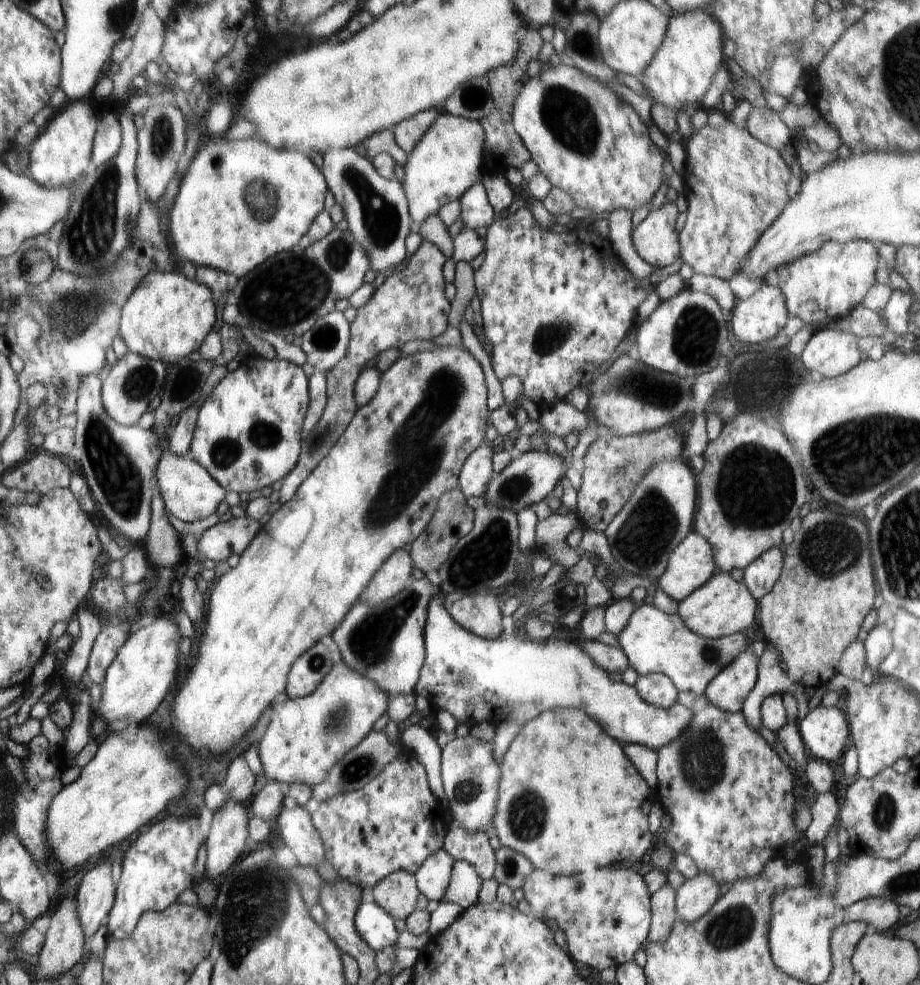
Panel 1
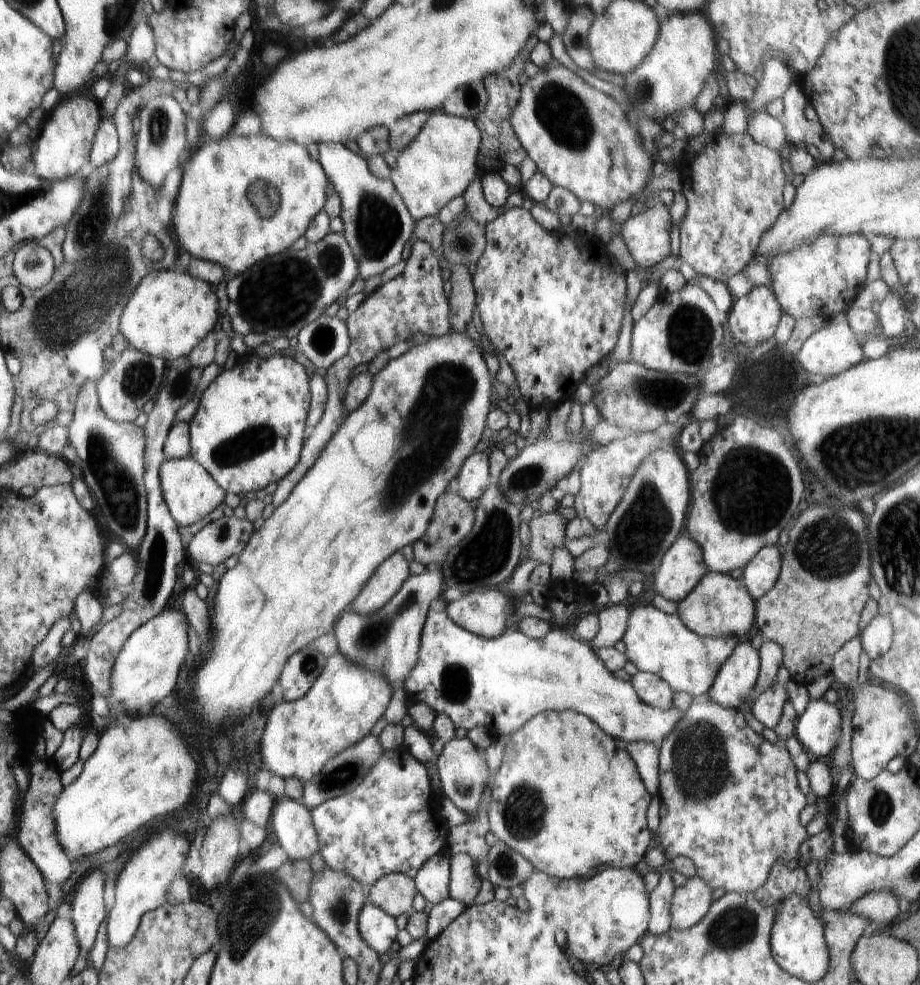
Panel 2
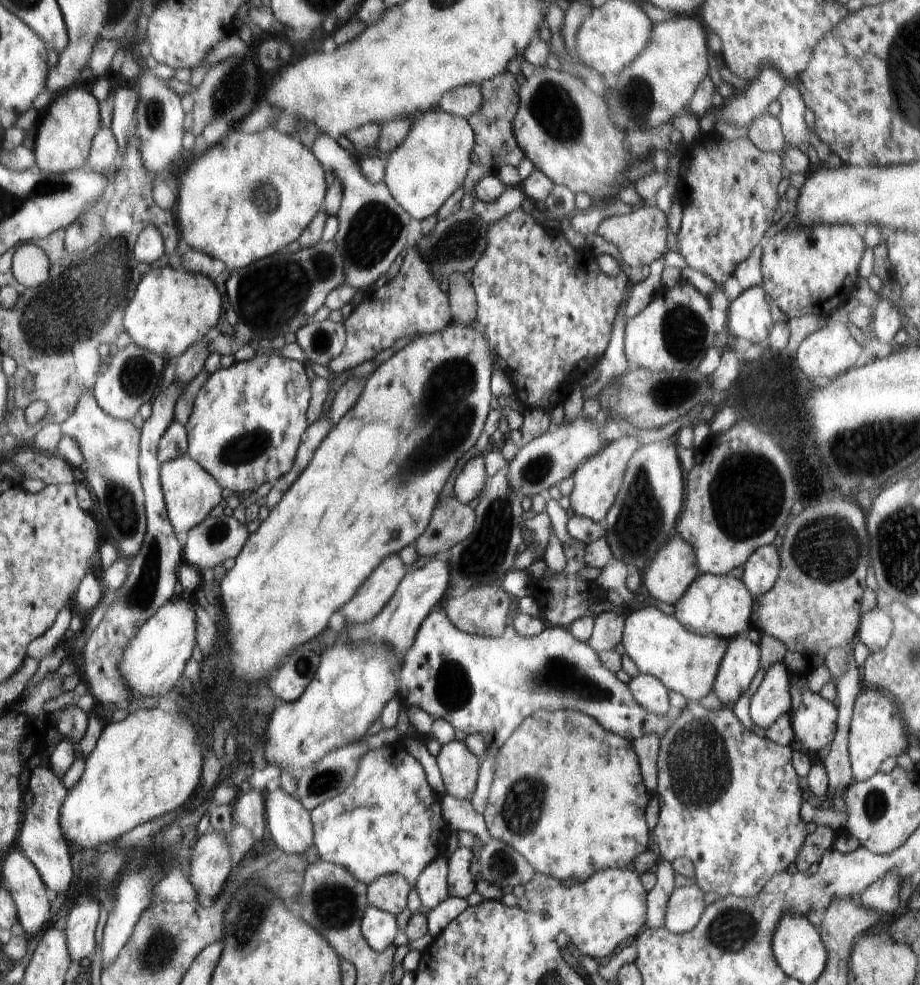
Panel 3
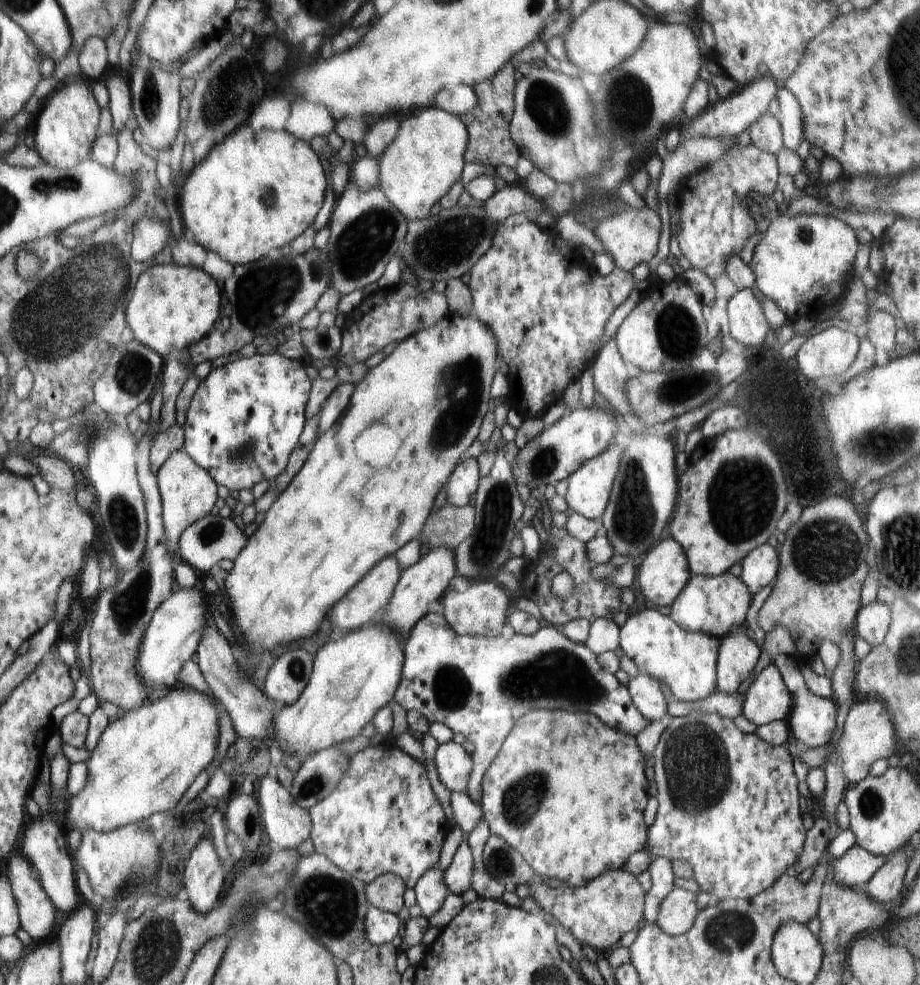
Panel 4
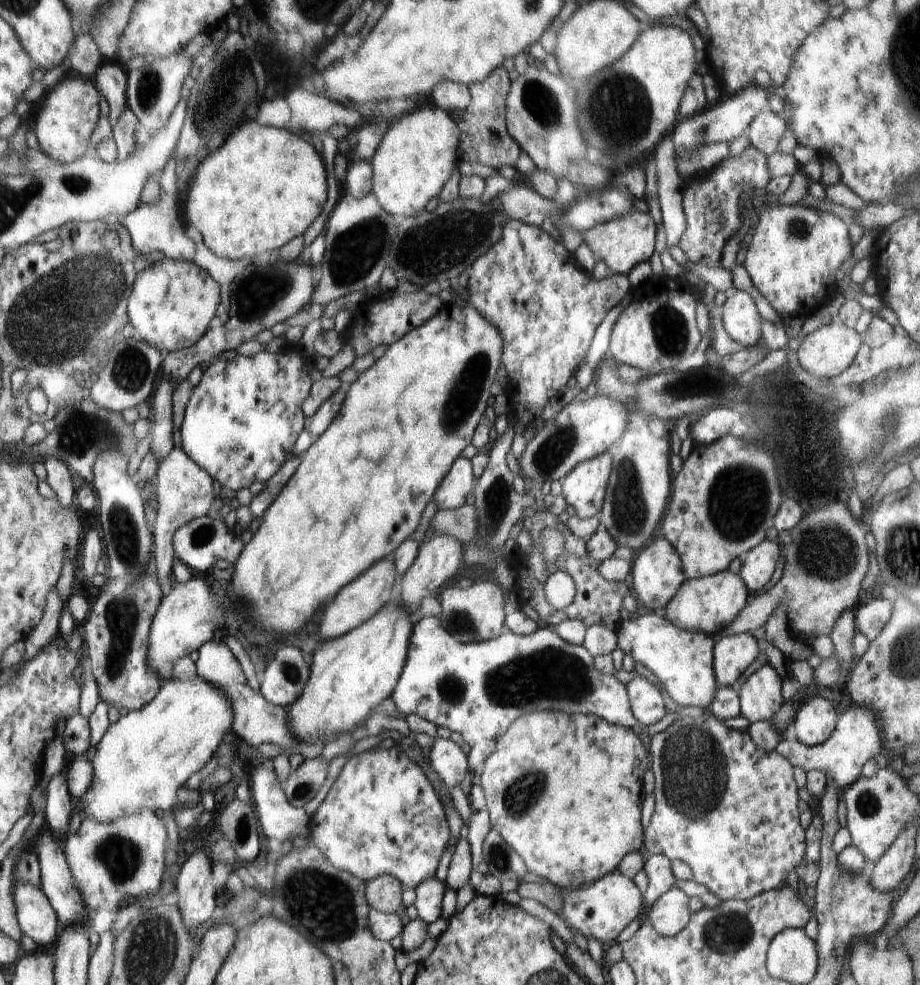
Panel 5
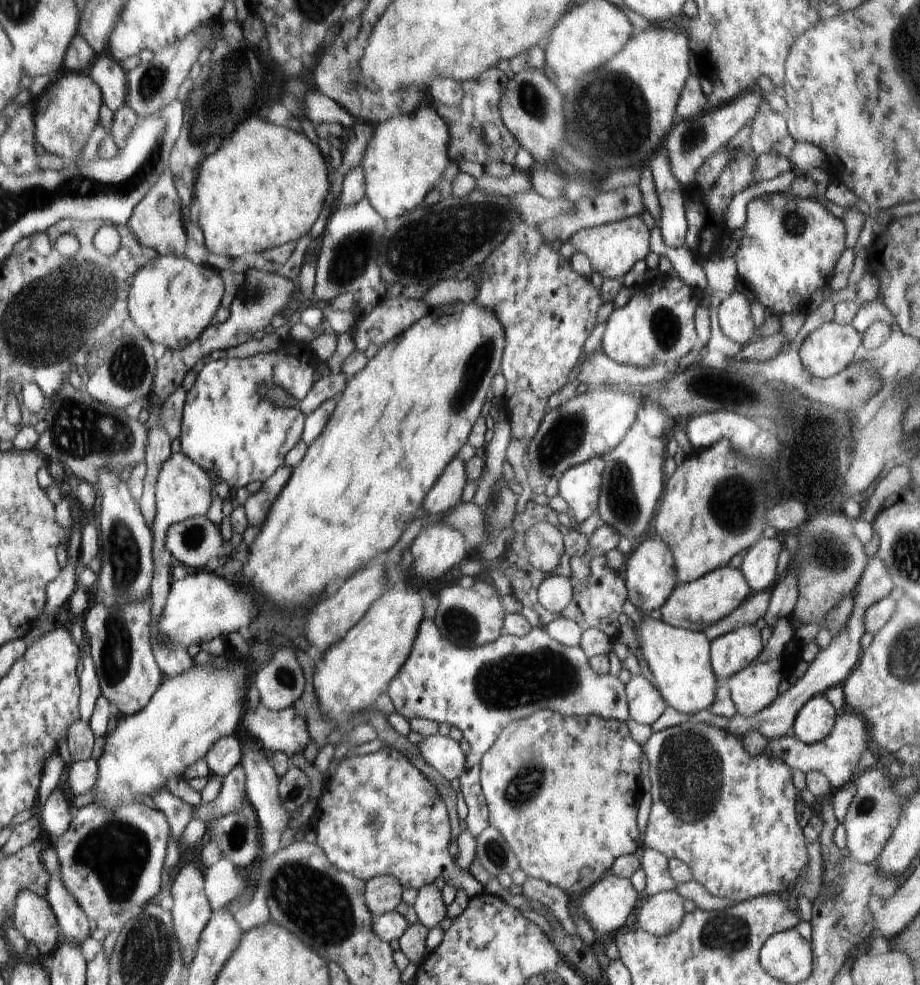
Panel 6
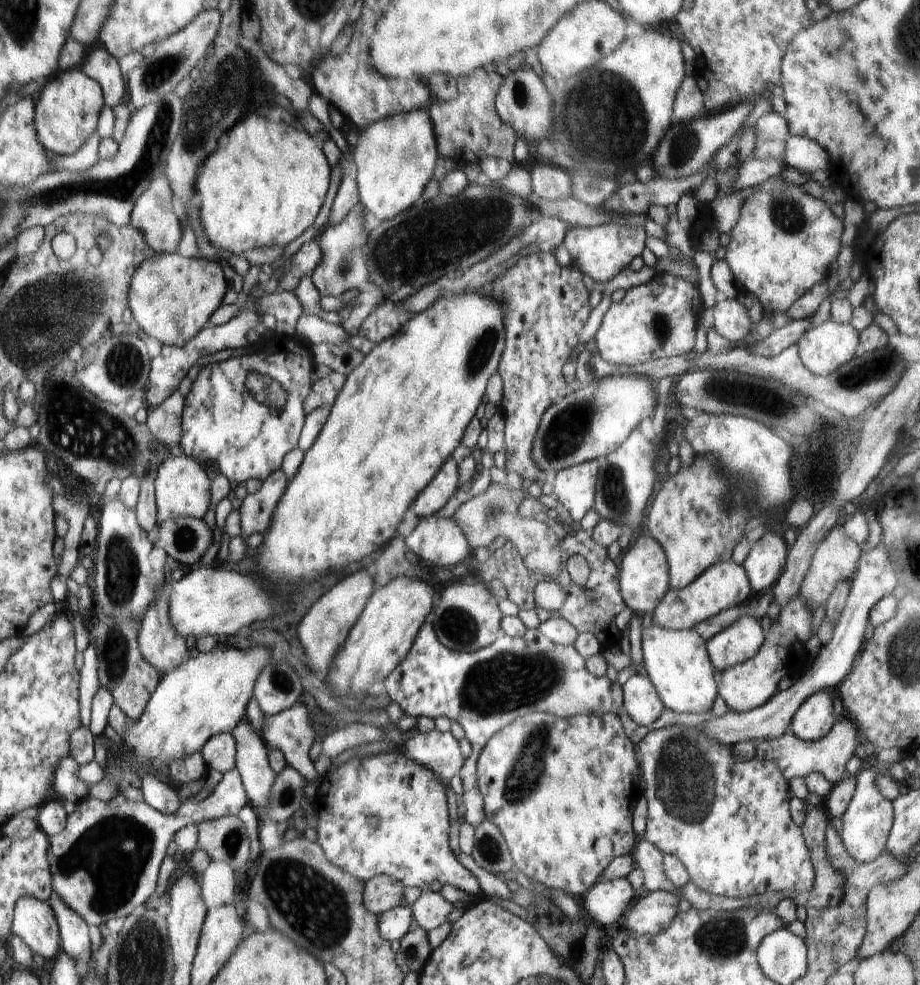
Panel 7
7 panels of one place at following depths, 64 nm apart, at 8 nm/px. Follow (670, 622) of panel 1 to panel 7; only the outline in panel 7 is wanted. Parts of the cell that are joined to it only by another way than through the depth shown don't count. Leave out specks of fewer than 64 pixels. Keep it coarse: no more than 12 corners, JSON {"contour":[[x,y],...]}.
{"contour":[[642,630],[666,709],[709,712],[717,673],[698,632]]}

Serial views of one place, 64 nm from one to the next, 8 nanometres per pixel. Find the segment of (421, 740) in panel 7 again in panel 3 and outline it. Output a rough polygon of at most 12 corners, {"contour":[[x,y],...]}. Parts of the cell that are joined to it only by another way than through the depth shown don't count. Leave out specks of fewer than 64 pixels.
{"contour":[[465,742],[435,758],[447,794],[470,802],[482,759]]}

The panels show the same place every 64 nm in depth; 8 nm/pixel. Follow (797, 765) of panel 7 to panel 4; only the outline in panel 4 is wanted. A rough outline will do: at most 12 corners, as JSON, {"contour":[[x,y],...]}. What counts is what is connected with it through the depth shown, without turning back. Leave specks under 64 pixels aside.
{"contour":[[878,698],[846,714],[834,748],[795,740],[790,756],[809,768],[842,758],[852,785],[880,758],[896,754],[892,718]]}

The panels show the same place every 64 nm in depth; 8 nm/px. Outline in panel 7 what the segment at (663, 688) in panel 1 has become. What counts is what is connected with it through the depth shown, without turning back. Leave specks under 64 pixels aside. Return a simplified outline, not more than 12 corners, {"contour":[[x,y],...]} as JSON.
{"contour":[[638,673],[622,685],[624,708],[650,726],[665,709],[652,681]]}

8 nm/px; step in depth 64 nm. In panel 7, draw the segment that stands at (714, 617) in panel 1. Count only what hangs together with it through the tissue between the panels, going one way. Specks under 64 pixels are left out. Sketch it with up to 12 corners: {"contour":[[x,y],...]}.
{"contour":[[732,559],[670,589],[651,624],[692,631],[753,590]]}

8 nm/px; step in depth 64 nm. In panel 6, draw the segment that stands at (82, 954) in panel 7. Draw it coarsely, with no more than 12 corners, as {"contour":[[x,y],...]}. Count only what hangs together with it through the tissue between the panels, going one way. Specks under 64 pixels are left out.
{"contour":[[42,850],[49,878],[44,897],[63,940],[86,940],[89,918],[60,878],[61,859]]}

